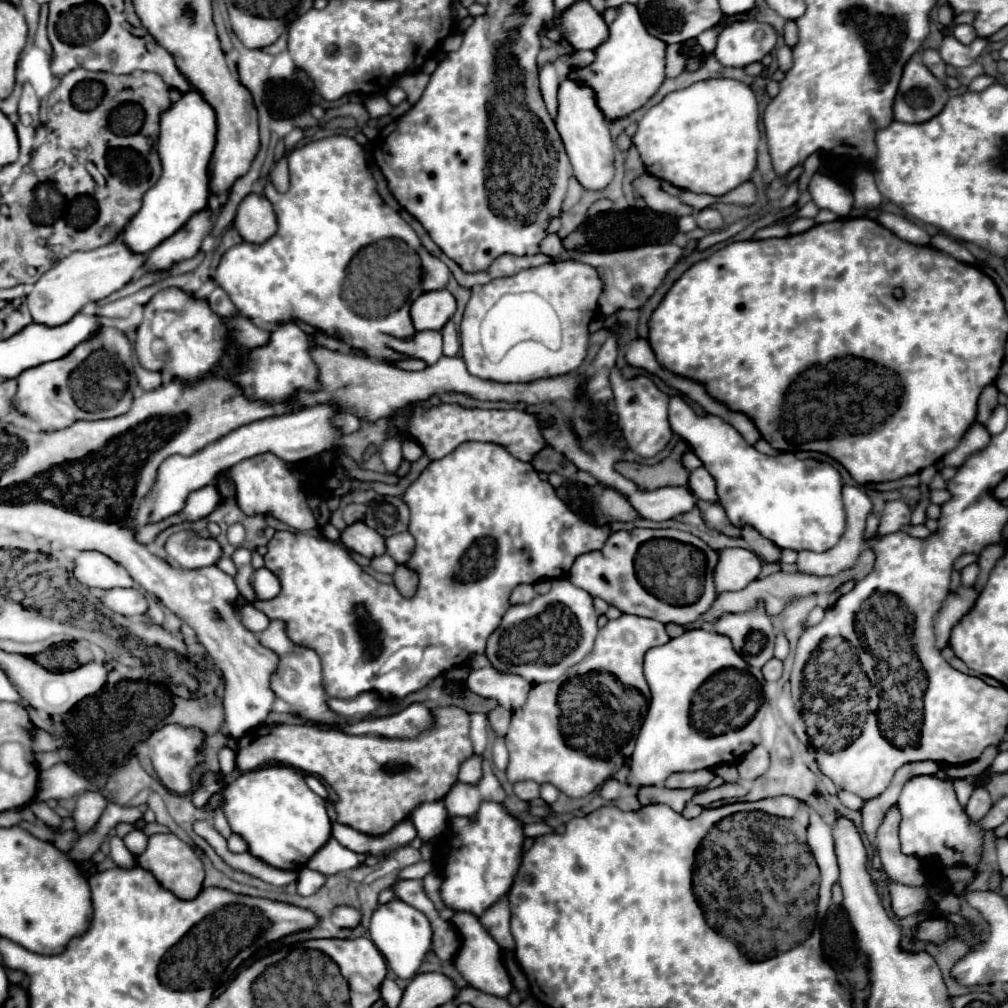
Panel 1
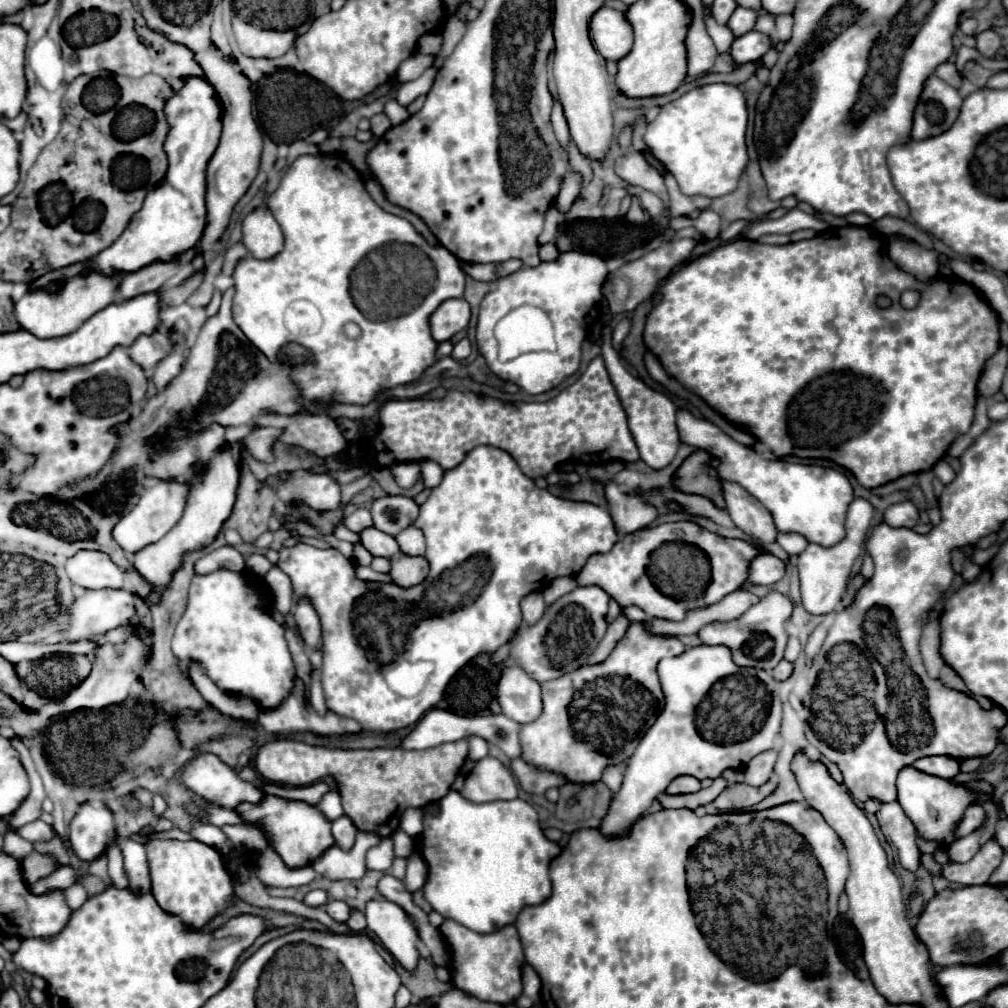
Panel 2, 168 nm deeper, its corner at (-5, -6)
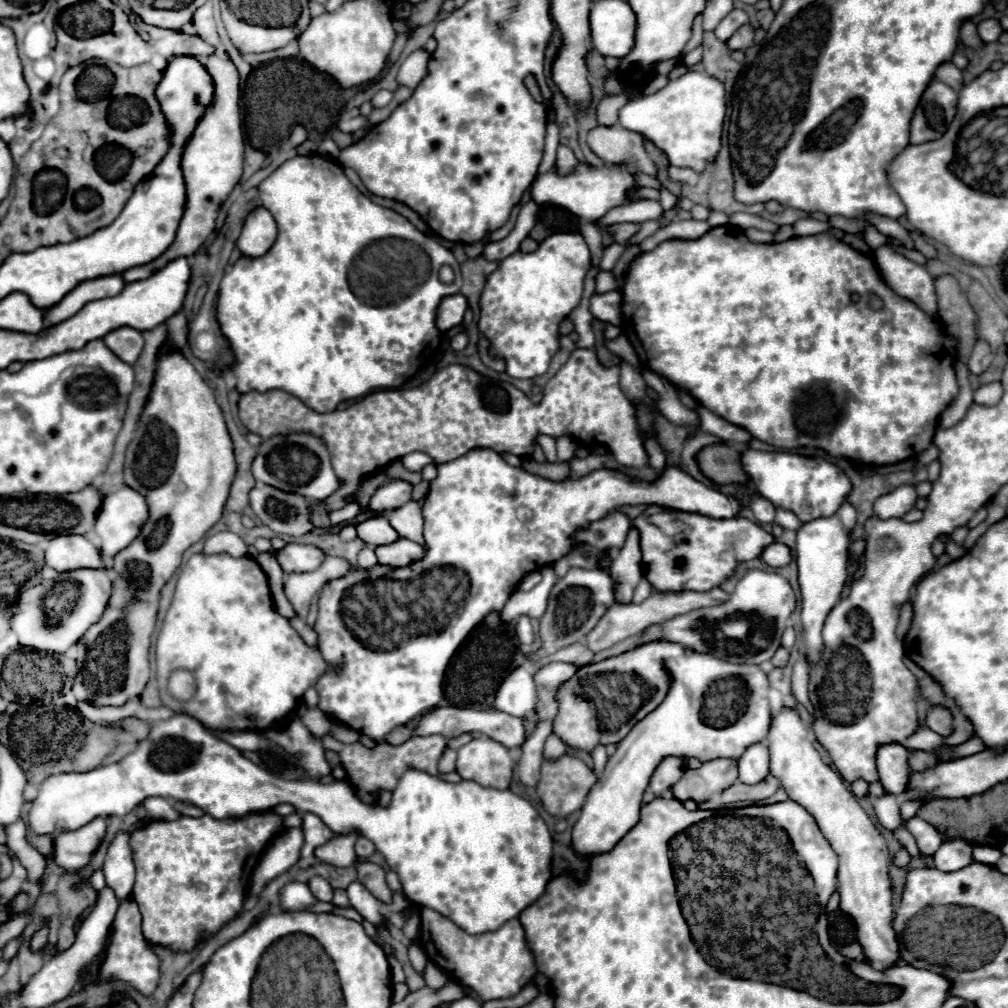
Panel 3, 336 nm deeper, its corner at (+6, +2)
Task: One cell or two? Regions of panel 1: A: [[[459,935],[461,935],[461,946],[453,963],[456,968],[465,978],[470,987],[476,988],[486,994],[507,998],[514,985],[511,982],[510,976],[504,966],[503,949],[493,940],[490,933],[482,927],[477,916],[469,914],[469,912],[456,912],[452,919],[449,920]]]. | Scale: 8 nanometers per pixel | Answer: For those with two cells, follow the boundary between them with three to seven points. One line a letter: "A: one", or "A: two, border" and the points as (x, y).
A: one

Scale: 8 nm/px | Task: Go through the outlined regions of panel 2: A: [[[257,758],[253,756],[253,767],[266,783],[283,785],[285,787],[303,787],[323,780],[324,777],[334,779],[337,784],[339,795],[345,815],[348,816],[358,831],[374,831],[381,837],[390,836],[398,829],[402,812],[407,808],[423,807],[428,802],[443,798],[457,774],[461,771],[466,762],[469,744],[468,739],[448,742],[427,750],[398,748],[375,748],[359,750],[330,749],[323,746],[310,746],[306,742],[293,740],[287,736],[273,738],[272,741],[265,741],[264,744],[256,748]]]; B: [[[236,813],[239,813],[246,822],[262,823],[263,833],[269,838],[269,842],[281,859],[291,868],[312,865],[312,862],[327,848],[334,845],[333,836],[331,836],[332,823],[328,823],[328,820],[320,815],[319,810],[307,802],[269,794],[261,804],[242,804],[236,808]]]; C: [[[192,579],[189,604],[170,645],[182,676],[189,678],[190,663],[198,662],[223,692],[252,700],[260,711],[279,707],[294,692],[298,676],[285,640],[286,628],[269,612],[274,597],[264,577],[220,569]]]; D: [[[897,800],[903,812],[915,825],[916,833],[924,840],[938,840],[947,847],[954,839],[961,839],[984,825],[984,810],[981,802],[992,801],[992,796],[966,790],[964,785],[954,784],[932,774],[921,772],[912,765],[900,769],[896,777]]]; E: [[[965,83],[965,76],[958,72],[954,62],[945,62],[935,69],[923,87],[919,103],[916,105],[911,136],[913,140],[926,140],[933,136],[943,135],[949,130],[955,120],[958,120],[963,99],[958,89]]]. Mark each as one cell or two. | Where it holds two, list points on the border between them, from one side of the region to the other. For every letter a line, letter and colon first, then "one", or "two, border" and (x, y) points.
A: one
B: one
C: one
D: two, border (980, 803), (974, 802), (965, 810), (953, 831), (954, 838)
E: two, border (933, 75), (936, 75), (957, 89)

